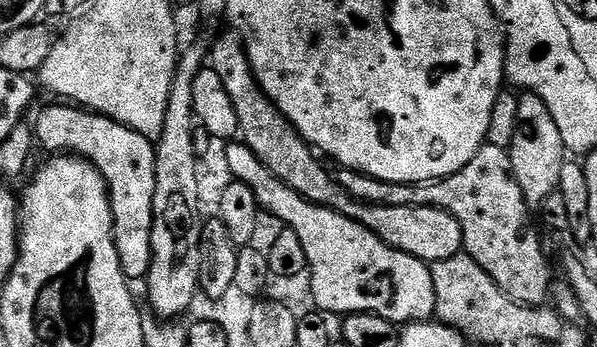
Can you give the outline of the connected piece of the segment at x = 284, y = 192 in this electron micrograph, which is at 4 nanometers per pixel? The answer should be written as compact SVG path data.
M231 141L227 144L229 168L236 183L249 185L253 189L253 197L257 197L260 208L280 220L282 226L297 233L301 245L305 249L305 257L311 275L311 295L320 312L336 311L339 317L346 317L352 313L365 315L380 315L396 325L408 323L422 323L430 320L435 313L435 294L433 293L433 277L428 264L417 257L409 257L409 253L401 253L385 241L381 241L369 229L362 227L357 221L345 217L330 207L319 207L301 197L285 181L281 181L268 167L261 165L261 161L246 143Z

